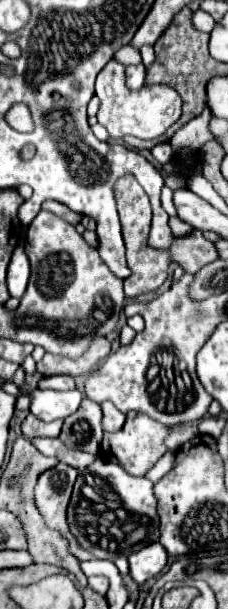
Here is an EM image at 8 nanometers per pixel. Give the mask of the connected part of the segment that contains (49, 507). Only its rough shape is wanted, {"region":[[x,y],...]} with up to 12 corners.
{"region":[[59,462],[43,472],[35,502],[47,524],[69,540],[77,560],[93,558],[67,530],[77,470]]}

